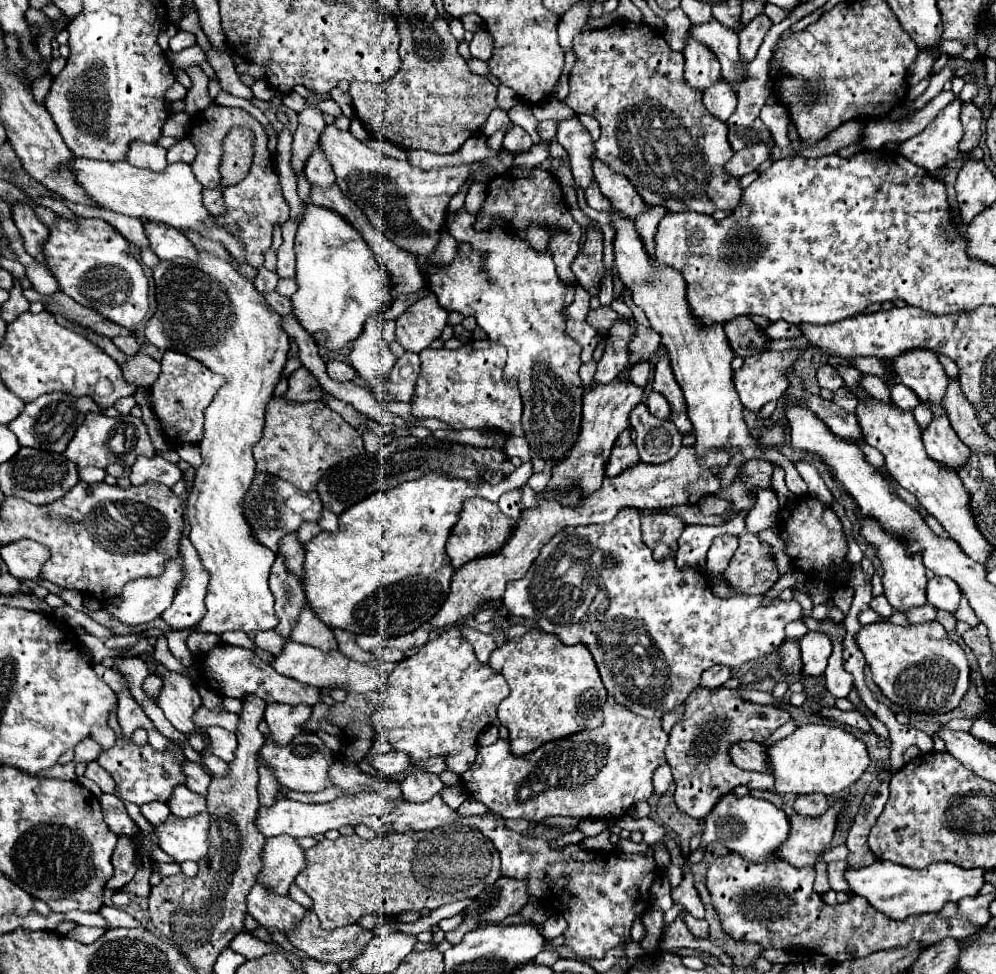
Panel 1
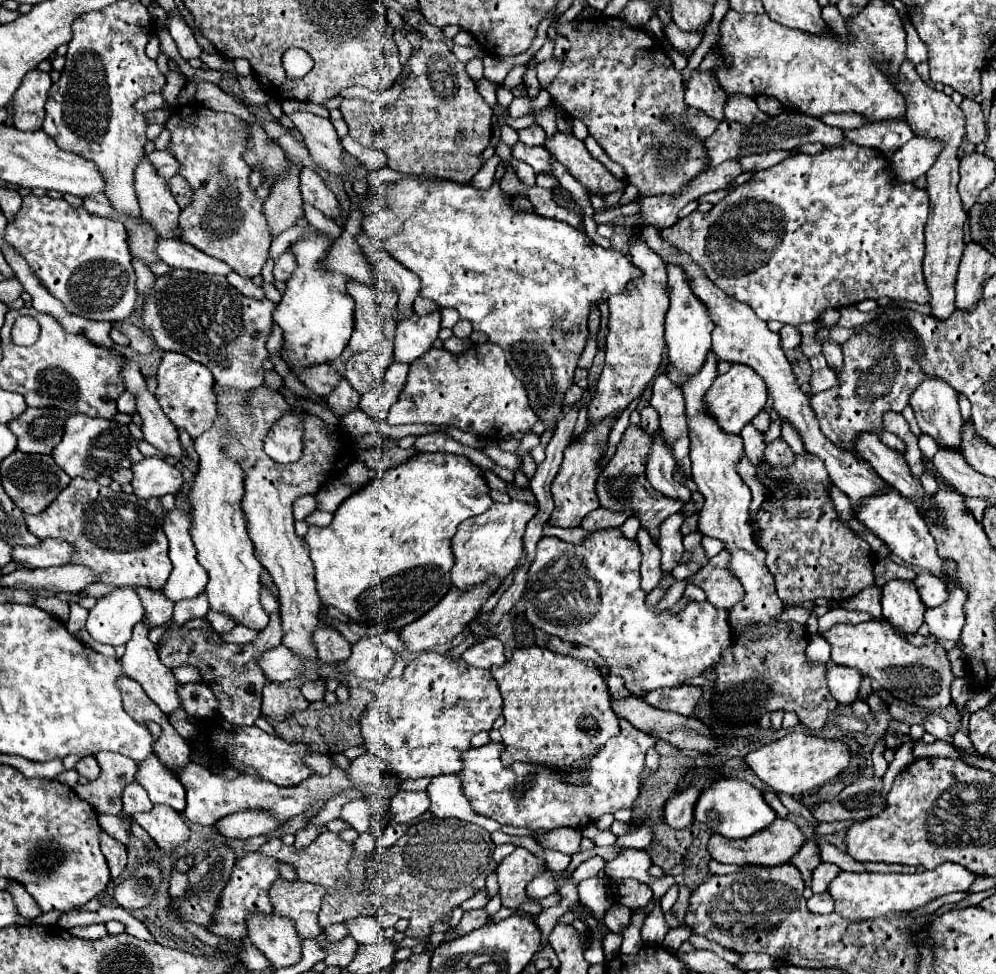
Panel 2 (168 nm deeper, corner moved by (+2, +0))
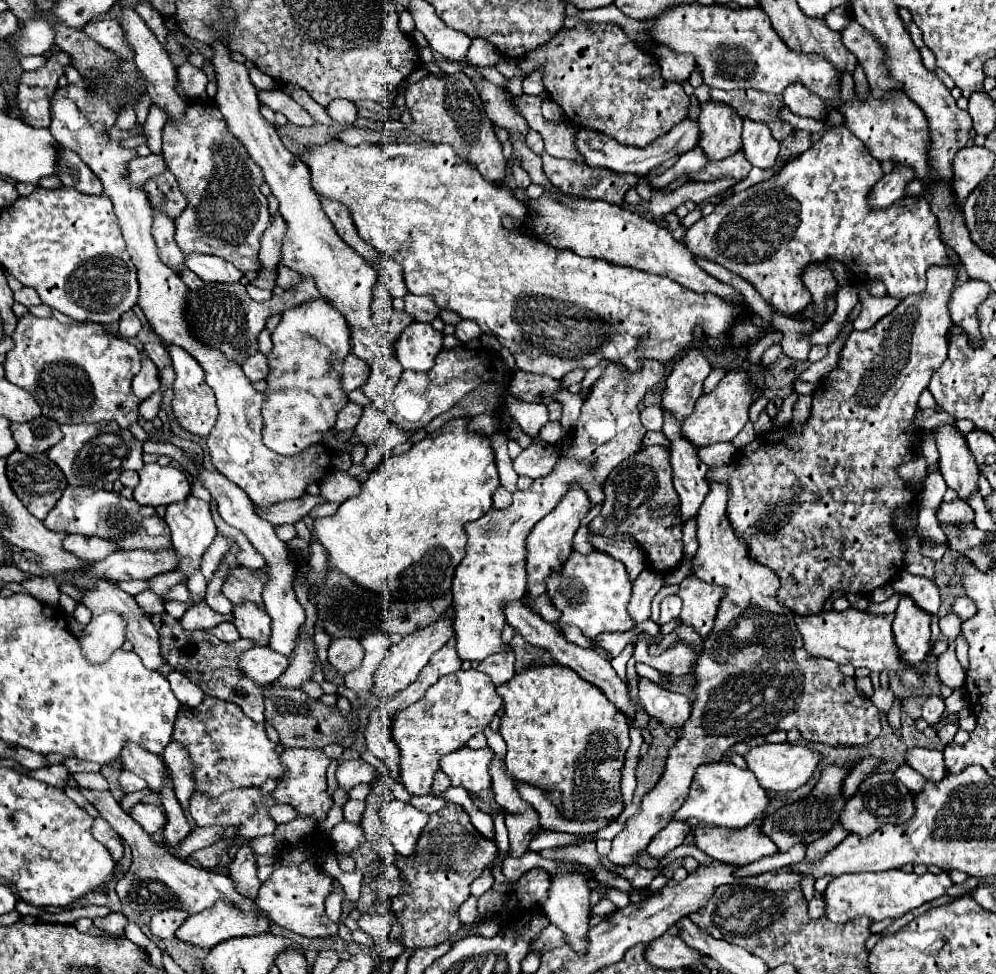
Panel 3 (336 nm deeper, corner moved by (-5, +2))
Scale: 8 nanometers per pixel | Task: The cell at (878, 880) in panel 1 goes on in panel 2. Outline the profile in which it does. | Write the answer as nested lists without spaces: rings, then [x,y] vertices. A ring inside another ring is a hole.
[[[944,863],[938,865],[932,871],[916,871],[916,873],[852,873],[852,871],[840,871],[836,879],[830,881],[830,895],[836,901],[836,913],[852,919],[874,919],[888,915],[890,911],[912,911],[918,907],[924,907],[926,903],[944,897],[954,891],[968,891],[974,883],[976,875],[968,873],[968,869],[962,869],[956,863]]]

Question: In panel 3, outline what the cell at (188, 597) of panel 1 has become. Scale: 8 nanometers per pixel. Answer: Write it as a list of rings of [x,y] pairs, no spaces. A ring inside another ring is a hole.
[[[189,495],[185,501],[167,507],[165,523],[171,529],[173,549],[181,557],[179,569],[189,577],[195,569],[199,569],[205,549],[217,535],[209,505]]]

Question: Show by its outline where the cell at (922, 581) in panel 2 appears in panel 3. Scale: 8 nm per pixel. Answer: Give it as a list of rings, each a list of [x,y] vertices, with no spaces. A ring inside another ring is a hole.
[[[903,571],[891,581],[891,587],[895,591],[909,593],[911,599],[915,601],[915,605],[919,605],[919,609],[923,609],[925,613],[937,615],[941,599],[939,599],[939,587],[933,581]]]

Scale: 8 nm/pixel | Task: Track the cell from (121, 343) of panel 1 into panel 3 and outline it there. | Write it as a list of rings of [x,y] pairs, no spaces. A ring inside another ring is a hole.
[[[127,311],[121,319],[119,319],[119,335],[125,339],[131,339],[139,333],[141,329],[141,321],[135,317],[133,311]]]

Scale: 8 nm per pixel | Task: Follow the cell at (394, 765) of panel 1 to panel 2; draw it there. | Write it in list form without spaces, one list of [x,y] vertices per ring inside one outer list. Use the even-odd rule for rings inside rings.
[[[364,753],[358,759],[354,759],[348,769],[348,775],[354,783],[374,783],[384,773],[386,773],[384,761],[380,761],[378,757],[372,757],[372,753]]]

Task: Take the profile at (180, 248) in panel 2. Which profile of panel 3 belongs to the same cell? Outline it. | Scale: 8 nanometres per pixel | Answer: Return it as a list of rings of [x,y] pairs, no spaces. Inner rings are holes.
[[[189,255],[185,257],[185,265],[197,273],[205,283],[237,283],[243,273],[233,267],[229,261],[211,255]]]

